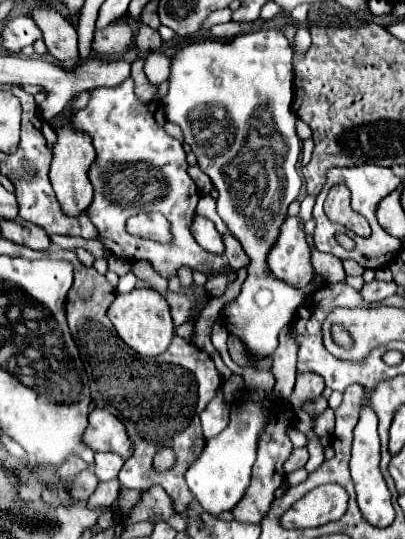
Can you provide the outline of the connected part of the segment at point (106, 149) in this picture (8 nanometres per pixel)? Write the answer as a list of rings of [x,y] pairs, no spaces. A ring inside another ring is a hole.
[[[132,79],[116,87],[92,89],[88,105],[74,115],[72,125],[76,131],[86,133],[96,149],[96,159],[88,171],[90,183],[94,185],[94,199],[86,209],[86,215],[98,229],[98,241],[112,255],[130,263],[148,261],[164,279],[178,277],[180,267],[190,267],[206,277],[234,273],[234,269],[226,265],[220,255],[202,249],[194,241],[190,223],[200,201],[200,193],[196,183],[186,173],[186,153],[182,143],[164,131],[164,111],[158,109],[156,103],[142,103],[134,95]],[[136,199],[142,211],[158,211],[170,221],[174,233],[174,241],[170,245],[136,239],[124,233],[126,219],[136,215]]]

